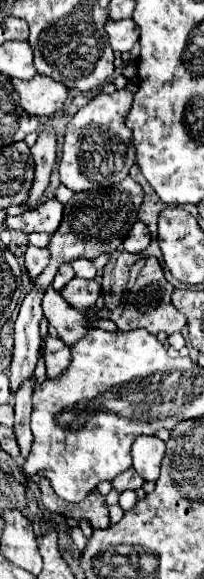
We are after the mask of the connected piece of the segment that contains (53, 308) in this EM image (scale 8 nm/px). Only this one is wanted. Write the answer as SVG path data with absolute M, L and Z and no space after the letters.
M47 288L43 296L43 314L47 316L49 324L57 332L57 336L65 342L65 346L77 344L87 334L87 320L83 320L83 314L69 306L59 292L53 288Z

